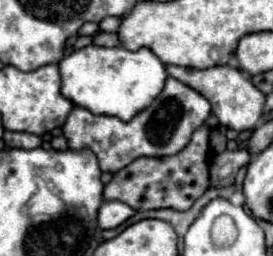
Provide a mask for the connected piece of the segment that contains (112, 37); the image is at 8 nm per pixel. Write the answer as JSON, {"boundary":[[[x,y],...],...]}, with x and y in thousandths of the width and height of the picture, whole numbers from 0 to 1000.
{"boundary":[[[359,129],[359,137],[344,137],[344,168],[374,176],[374,184],[432,184],[440,152],[425,129]]]}

